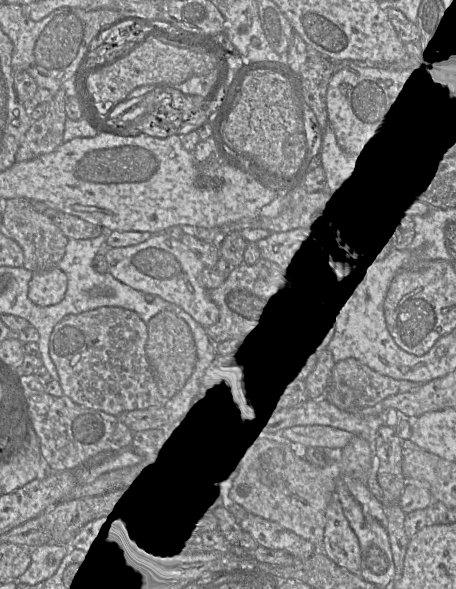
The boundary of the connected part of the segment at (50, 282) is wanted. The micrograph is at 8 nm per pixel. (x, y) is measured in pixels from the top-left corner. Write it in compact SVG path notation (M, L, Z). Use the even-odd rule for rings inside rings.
M53 266L41 272L33 272L28 297L38 306L52 306L63 300L66 289L66 274L57 266Z

